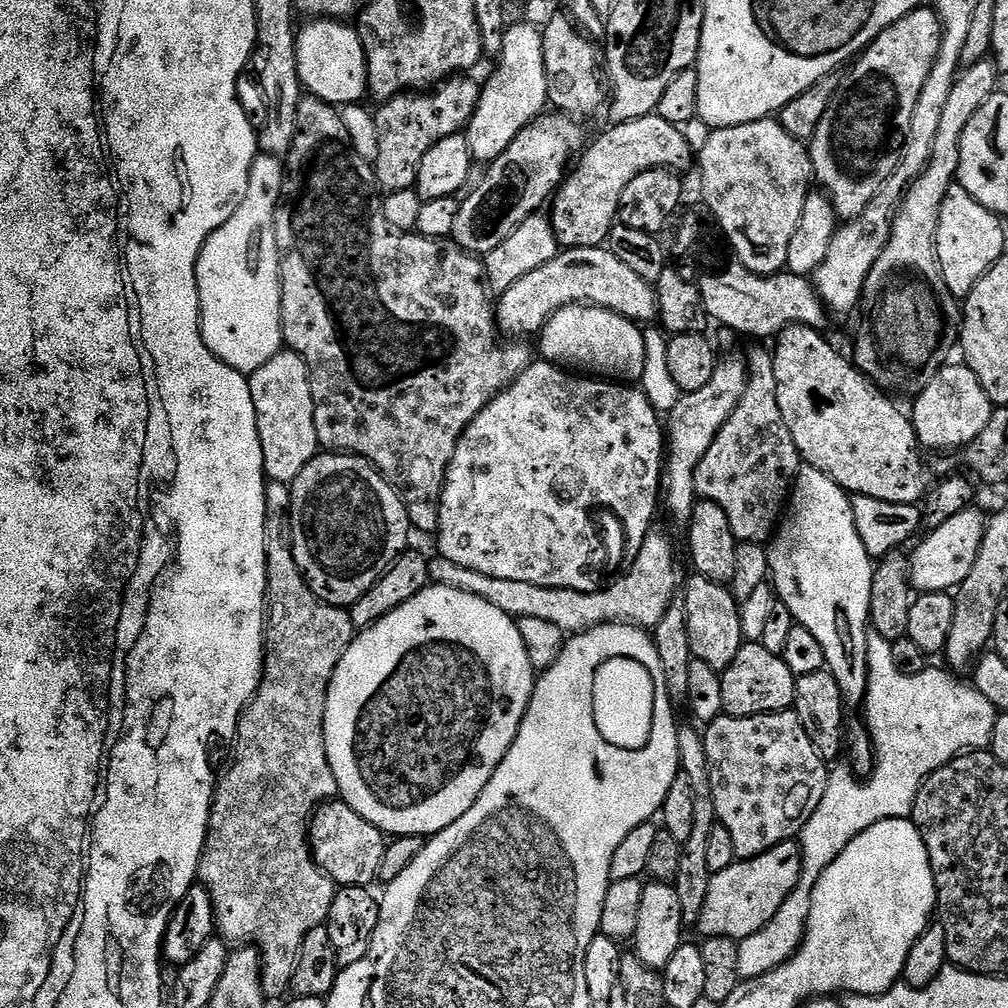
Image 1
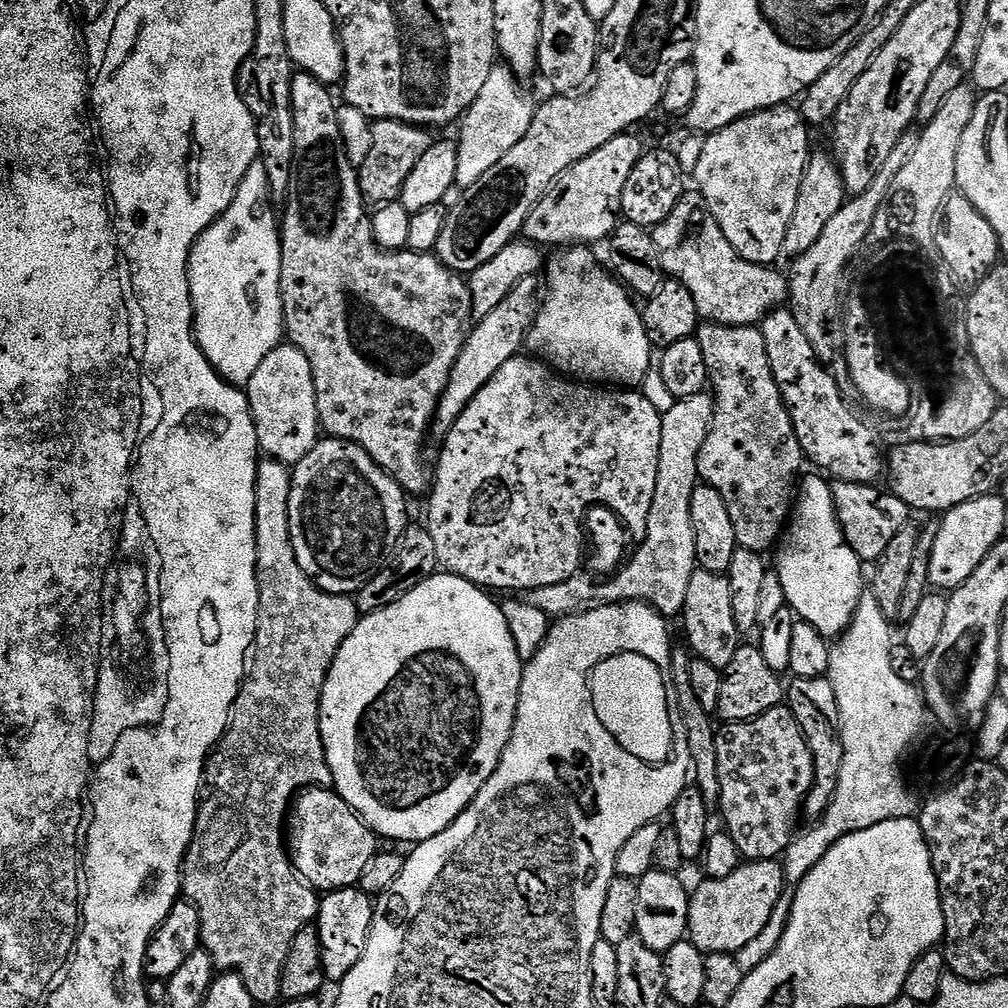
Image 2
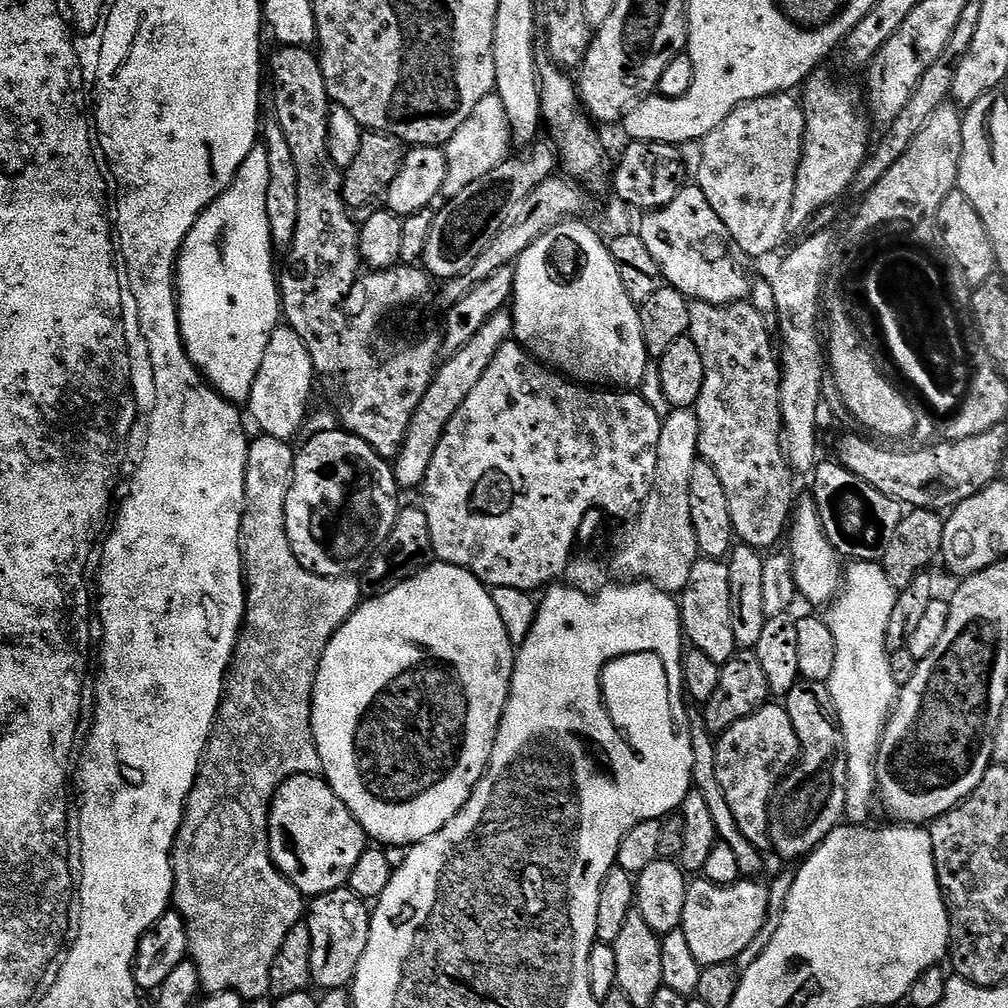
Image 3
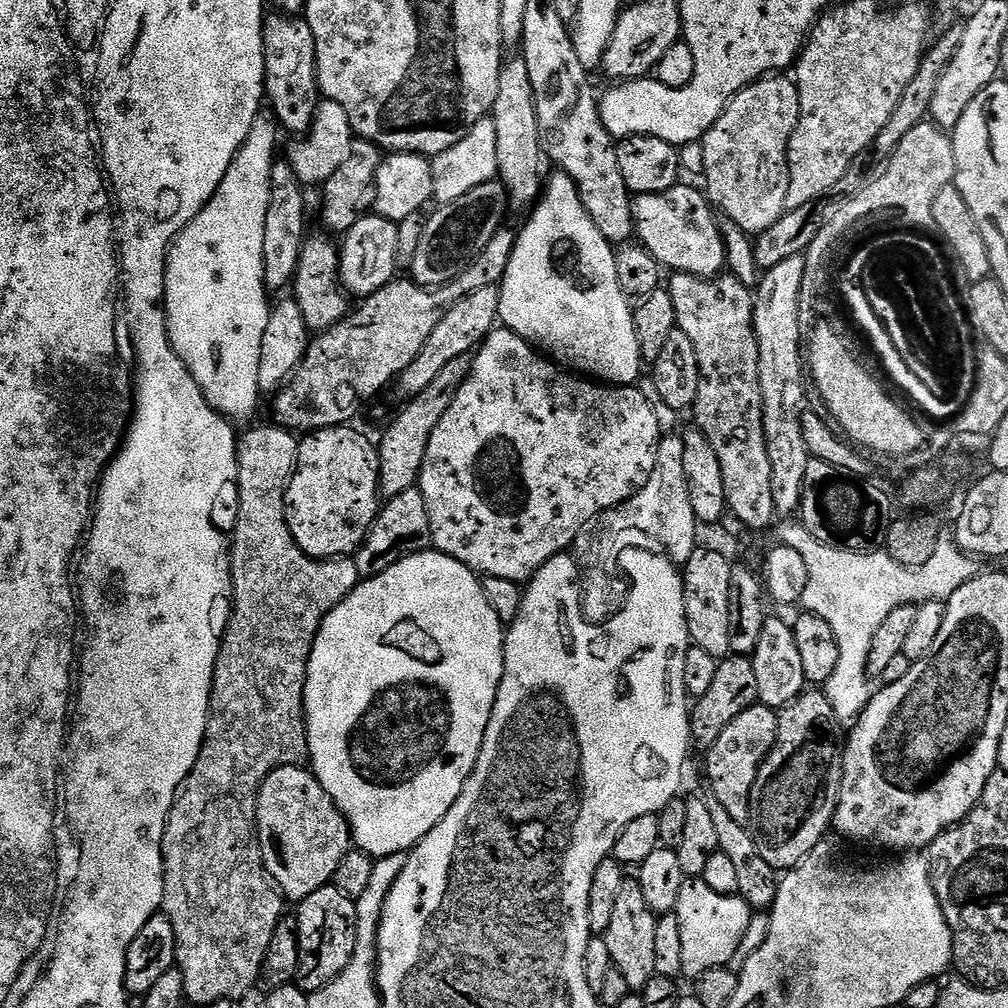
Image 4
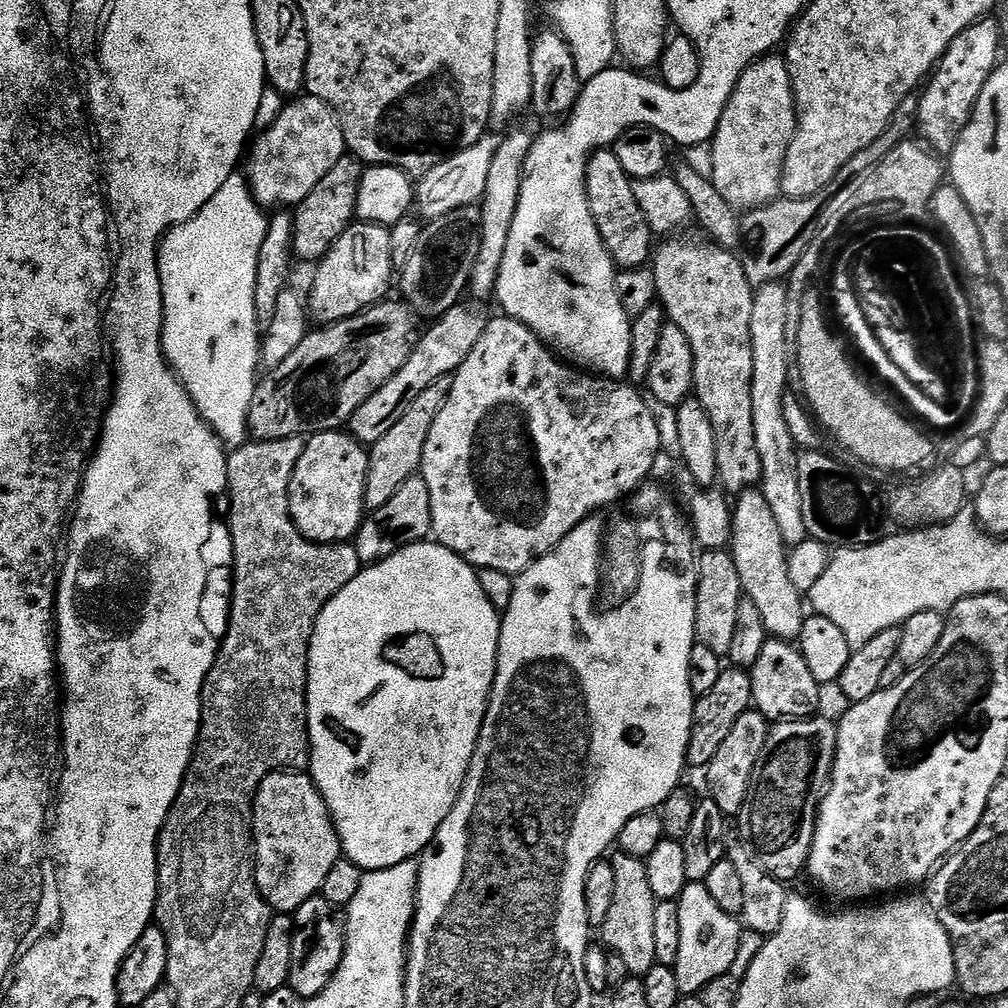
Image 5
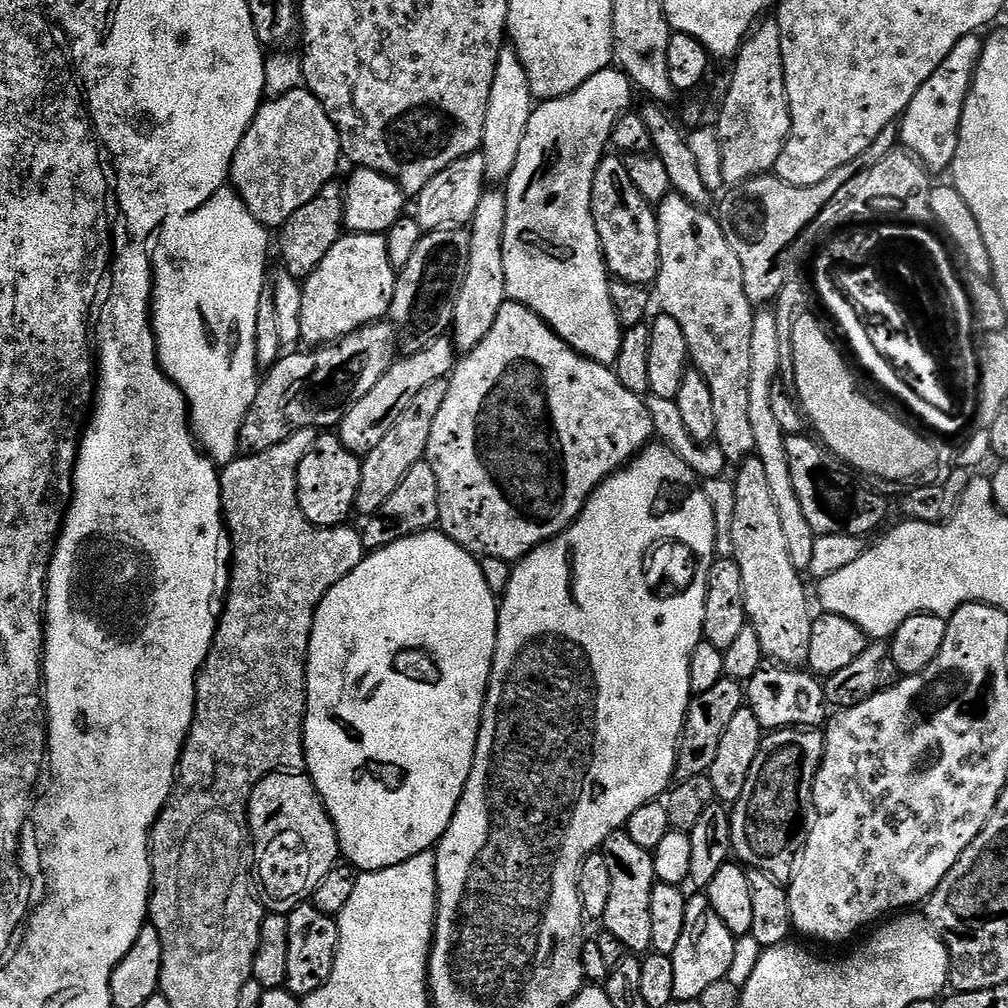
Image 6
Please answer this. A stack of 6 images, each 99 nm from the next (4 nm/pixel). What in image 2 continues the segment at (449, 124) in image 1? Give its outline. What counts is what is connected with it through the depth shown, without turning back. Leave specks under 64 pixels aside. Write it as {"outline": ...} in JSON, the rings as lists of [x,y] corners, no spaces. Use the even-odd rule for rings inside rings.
{"outline":[[[397,120],[372,121],[370,154],[366,162],[358,166],[360,189],[365,201],[372,206],[397,203],[402,186],[406,186],[406,178],[410,178],[410,170],[418,166],[418,158],[422,158],[433,142],[433,133],[415,124],[403,124]]]}

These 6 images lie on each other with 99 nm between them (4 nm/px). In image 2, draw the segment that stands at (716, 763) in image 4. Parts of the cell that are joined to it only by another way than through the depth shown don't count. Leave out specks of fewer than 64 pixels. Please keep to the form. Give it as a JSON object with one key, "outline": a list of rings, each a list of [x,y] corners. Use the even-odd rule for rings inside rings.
{"outline":[[[787,706],[766,710],[766,714],[753,720],[743,720],[737,724],[725,723],[723,727],[716,734],[720,787],[718,811],[724,815],[723,827],[728,836],[734,838],[734,846],[738,846],[745,861],[783,857],[797,827],[796,815],[801,815],[804,797],[812,789],[814,778],[812,751],[806,742],[804,731],[798,726],[794,714]]]}

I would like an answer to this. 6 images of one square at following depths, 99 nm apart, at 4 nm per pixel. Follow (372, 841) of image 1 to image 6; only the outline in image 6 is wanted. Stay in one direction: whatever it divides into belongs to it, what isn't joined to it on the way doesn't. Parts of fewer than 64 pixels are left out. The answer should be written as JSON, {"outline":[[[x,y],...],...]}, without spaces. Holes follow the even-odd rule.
{"outline":[[[275,772],[259,780],[254,786],[252,797],[248,799],[248,831],[251,847],[256,847],[254,876],[258,881],[258,896],[268,912],[287,914],[299,904],[311,901],[318,882],[322,882],[322,878],[326,878],[326,874],[337,867],[342,856],[340,840],[336,836],[332,819],[328,817],[328,811],[312,777],[307,774]]]}

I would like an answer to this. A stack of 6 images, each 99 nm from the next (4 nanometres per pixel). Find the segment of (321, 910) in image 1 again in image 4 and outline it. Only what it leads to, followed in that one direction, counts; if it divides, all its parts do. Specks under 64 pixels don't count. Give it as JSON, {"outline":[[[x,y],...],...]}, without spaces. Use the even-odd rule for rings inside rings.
{"outline":[[[271,426],[272,428],[252,428],[248,433],[239,437],[236,446],[236,461],[238,462],[238,478],[234,485],[236,492],[236,529],[230,532],[230,567],[232,569],[232,590],[230,593],[231,599],[234,603],[231,605],[230,613],[232,617],[229,618],[228,624],[226,620],[226,627],[222,632],[222,639],[220,641],[220,653],[216,659],[216,669],[214,670],[214,678],[212,679],[212,701],[208,707],[208,725],[206,726],[206,734],[204,735],[204,741],[200,747],[200,753],[198,758],[194,762],[194,766],[190,770],[190,774],[184,779],[184,787],[180,789],[174,806],[170,810],[168,815],[168,821],[166,822],[166,830],[164,831],[164,841],[160,843],[162,846],[162,854],[164,855],[164,902],[162,905],[162,915],[166,918],[170,918],[170,926],[174,926],[174,938],[176,939],[176,967],[180,969],[182,974],[182,980],[184,982],[184,999],[189,1005],[192,1004],[204,1004],[204,1006],[210,1006],[214,1002],[222,1002],[223,1000],[231,1000],[233,1002],[239,1002],[251,988],[257,987],[260,971],[262,970],[262,962],[266,958],[266,950],[270,950],[270,940],[274,938],[274,930],[278,930],[278,922],[283,920],[286,915],[285,897],[282,895],[279,888],[276,887],[275,882],[272,880],[272,875],[266,870],[264,865],[264,859],[260,853],[260,833],[256,827],[256,803],[258,802],[258,794],[260,793],[260,787],[262,782],[266,782],[266,778],[276,768],[282,766],[290,766],[291,764],[300,766],[309,759],[308,755],[308,722],[304,718],[304,687],[306,686],[306,674],[308,673],[308,663],[310,662],[310,654],[312,653],[312,647],[314,646],[314,638],[318,634],[318,630],[322,626],[322,622],[326,618],[326,614],[330,614],[330,610],[334,610],[334,606],[338,606],[341,602],[346,599],[347,596],[356,588],[357,584],[360,583],[362,577],[358,574],[356,569],[356,561],[352,558],[337,558],[334,560],[316,560],[312,556],[306,555],[302,549],[298,546],[298,542],[294,542],[294,538],[290,534],[290,526],[286,522],[286,506],[284,505],[284,499],[288,493],[288,483],[292,480],[292,473],[296,470],[296,459],[298,458],[298,450],[300,449],[300,440],[297,439],[293,433],[289,432],[288,429],[279,426]]]}

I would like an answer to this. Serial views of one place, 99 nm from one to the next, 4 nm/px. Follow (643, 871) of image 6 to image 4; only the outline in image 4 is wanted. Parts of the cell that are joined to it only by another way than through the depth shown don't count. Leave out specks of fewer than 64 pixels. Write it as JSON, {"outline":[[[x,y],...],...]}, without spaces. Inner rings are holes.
{"outline":[[[625,879],[621,893],[618,894],[617,903],[614,906],[614,915],[610,922],[610,930],[606,930],[603,940],[607,948],[610,949],[612,967],[617,968],[622,973],[622,978],[626,978],[626,986],[633,993],[643,993],[644,987],[650,978],[656,975],[654,962],[658,959],[656,947],[656,921],[657,913],[646,906],[646,897],[642,894],[642,886],[639,879]]]}

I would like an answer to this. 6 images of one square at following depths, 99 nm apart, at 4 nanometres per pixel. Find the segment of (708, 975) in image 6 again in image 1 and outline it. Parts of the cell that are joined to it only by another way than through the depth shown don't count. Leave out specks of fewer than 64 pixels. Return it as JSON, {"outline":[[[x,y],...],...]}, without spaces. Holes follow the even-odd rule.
{"outline":[[[787,840],[752,860],[737,860],[726,866],[726,870],[713,872],[709,878],[709,890],[705,905],[700,912],[698,930],[701,937],[717,936],[737,942],[758,934],[774,914],[786,902],[790,890],[798,886],[798,874],[802,874],[800,845],[796,840]]]}

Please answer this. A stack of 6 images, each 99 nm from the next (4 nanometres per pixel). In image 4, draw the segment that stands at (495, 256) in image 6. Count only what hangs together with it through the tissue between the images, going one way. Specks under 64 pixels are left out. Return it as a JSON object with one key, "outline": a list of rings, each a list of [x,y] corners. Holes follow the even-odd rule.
{"outline":[[[523,58],[505,59],[504,67],[498,78],[498,98],[494,98],[490,118],[494,122],[494,130],[498,130],[498,179],[508,191],[508,207],[513,213],[535,205],[542,195],[542,176],[540,180],[540,139],[538,138],[538,114],[534,106],[534,86],[530,86],[530,74],[526,70]]]}

